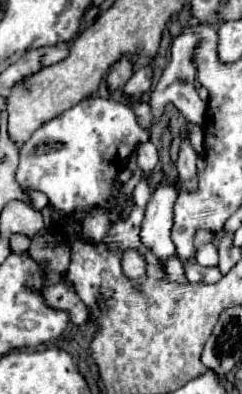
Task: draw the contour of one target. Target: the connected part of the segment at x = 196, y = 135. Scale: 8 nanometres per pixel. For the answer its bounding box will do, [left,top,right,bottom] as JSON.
[188,124,204,156]

